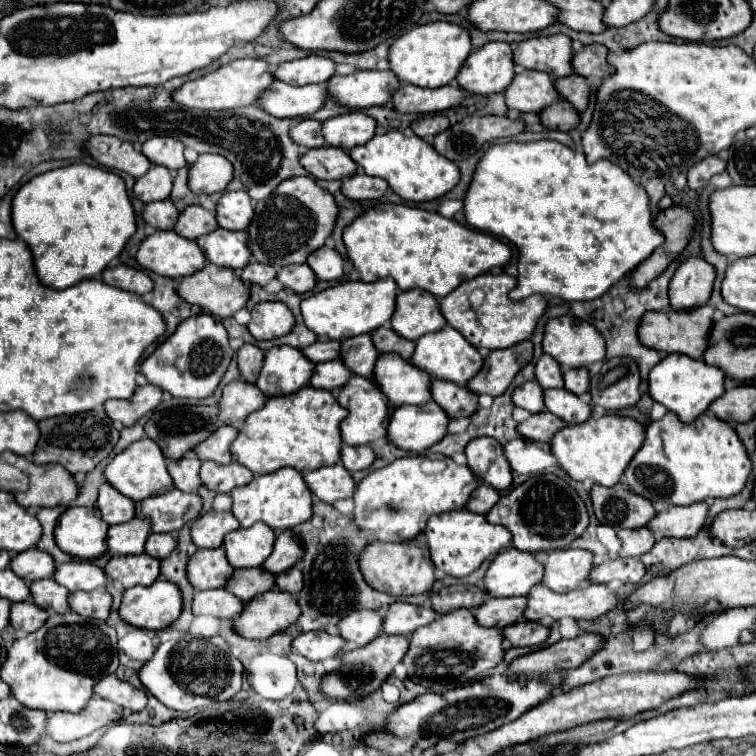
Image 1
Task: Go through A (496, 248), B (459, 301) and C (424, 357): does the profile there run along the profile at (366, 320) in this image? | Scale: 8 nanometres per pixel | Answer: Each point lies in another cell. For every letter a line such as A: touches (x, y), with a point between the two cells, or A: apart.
A: touches (380, 279)
B: apart
C: apart

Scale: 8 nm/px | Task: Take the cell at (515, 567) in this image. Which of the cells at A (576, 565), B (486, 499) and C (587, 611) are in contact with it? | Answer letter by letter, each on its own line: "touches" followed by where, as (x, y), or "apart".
A: touches (542, 571)
B: apart
C: touches (531, 588)

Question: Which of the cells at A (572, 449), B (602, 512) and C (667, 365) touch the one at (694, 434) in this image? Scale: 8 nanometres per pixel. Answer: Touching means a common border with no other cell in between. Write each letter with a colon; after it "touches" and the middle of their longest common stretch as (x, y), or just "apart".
A: touches (633, 455)
B: touches (634, 493)
C: touches (682, 421)

